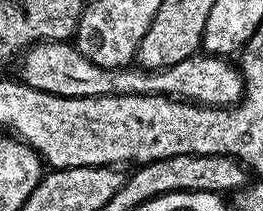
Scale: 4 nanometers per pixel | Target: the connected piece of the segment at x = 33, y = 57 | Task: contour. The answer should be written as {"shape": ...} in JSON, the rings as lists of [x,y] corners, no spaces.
{"shape":[[[70,42],[34,43],[22,52],[23,68],[18,78],[33,89],[70,99],[88,99],[98,95],[169,95],[172,99],[186,99],[188,103],[202,103],[205,107],[229,107],[243,97],[243,77],[234,62],[226,58],[196,53],[177,65],[147,71],[138,65],[102,67],[85,57]]]}

